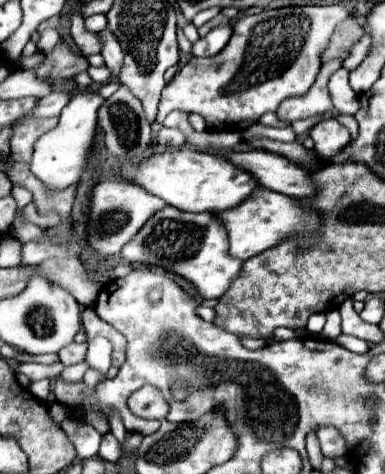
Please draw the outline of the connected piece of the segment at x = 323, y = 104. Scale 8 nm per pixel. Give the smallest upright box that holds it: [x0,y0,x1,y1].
[276,58,342,122]

